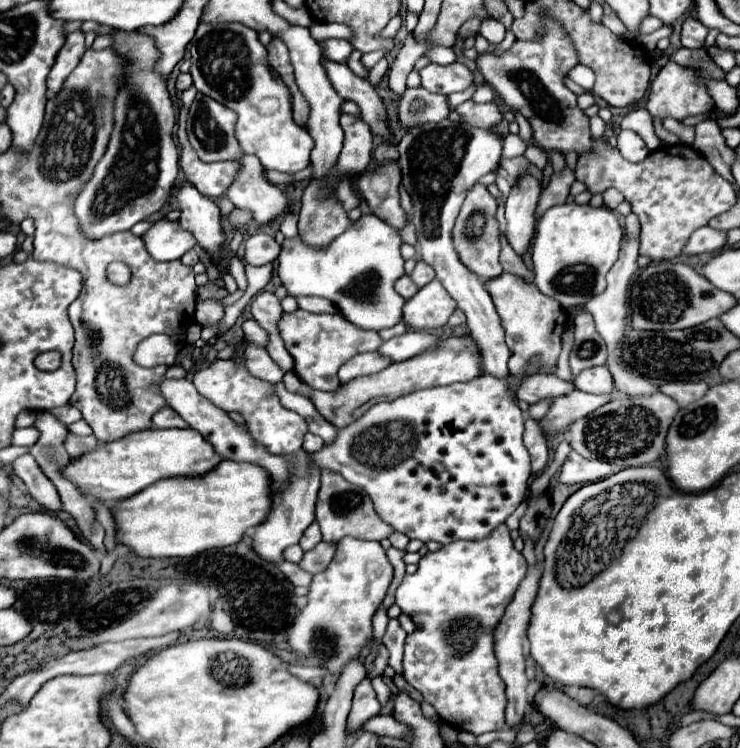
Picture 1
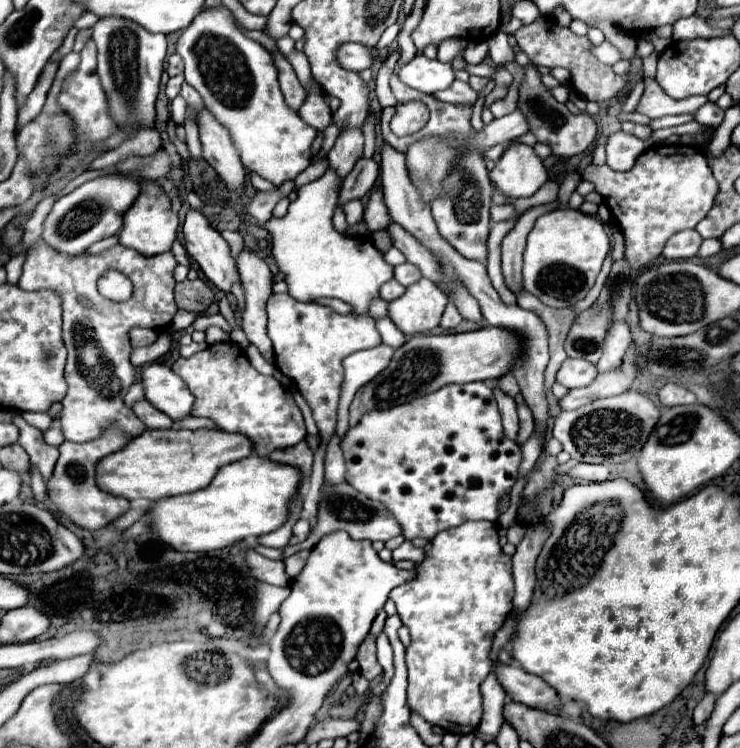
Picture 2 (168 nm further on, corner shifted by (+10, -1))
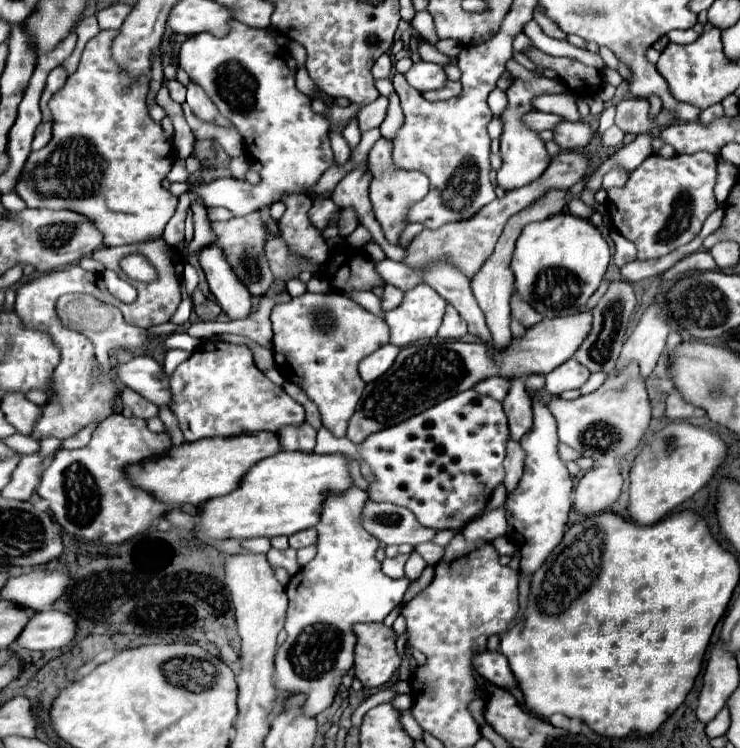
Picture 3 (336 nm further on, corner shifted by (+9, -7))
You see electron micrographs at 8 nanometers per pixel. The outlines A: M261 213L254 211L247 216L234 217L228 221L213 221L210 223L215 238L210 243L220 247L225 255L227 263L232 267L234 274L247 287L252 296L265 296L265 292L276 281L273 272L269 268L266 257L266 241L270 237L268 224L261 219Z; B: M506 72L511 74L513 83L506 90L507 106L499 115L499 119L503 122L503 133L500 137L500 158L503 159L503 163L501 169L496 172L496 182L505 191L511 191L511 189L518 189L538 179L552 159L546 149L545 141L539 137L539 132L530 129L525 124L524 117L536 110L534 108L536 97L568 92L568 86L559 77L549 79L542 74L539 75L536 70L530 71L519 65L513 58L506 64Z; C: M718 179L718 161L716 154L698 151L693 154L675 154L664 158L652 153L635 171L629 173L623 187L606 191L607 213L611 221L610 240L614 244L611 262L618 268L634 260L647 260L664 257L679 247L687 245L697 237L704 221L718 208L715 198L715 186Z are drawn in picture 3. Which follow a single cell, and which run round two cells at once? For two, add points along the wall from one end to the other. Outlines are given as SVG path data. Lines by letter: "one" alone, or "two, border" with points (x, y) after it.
A: one
B: one
C: two, border (612, 228), (634, 244), (637, 259)

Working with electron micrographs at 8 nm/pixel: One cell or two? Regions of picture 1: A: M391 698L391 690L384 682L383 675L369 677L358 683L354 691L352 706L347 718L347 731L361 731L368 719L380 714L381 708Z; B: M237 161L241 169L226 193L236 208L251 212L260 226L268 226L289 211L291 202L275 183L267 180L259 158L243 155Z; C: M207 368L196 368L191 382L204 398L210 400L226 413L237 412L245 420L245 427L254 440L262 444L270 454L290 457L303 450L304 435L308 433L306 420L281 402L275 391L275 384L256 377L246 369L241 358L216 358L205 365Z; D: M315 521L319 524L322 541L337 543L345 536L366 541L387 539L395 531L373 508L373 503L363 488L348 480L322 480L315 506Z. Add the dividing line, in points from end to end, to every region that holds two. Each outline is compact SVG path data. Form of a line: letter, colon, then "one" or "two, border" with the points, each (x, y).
A: two, border (371, 679), (370, 682), (373, 690), (382, 705)
B: one
C: one
D: one

